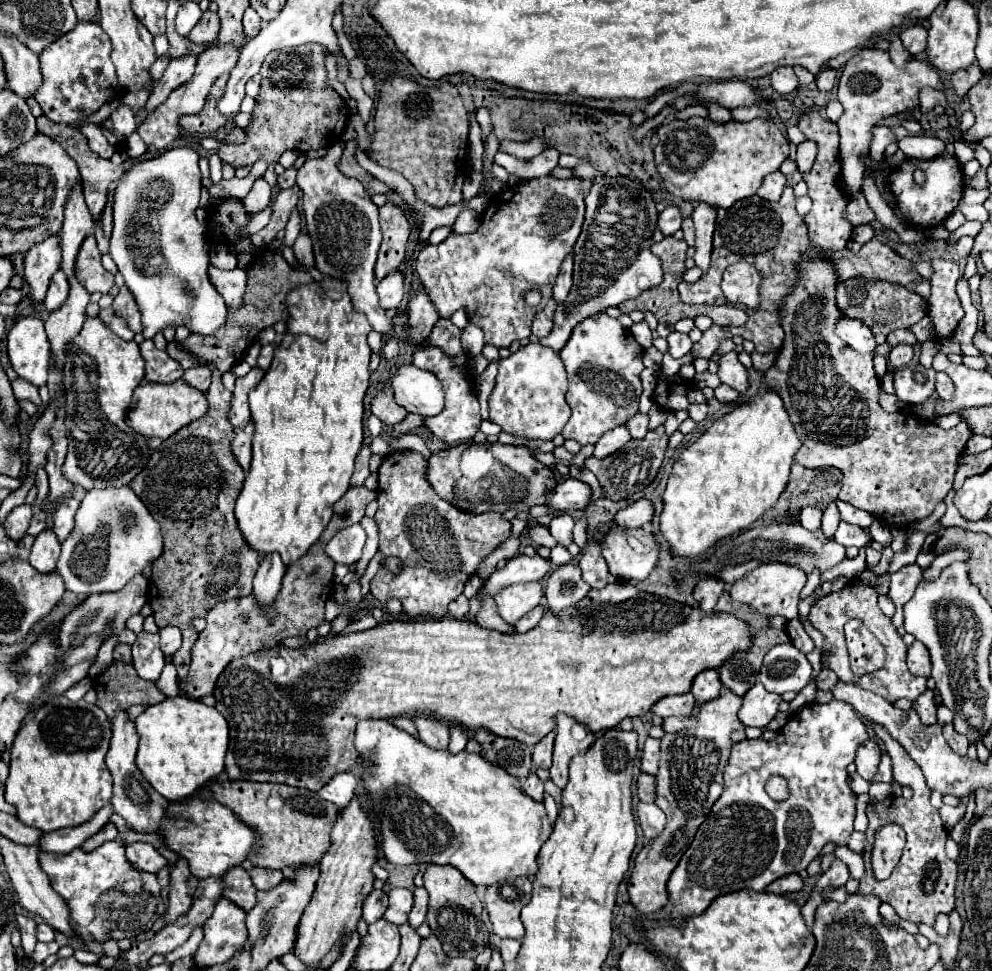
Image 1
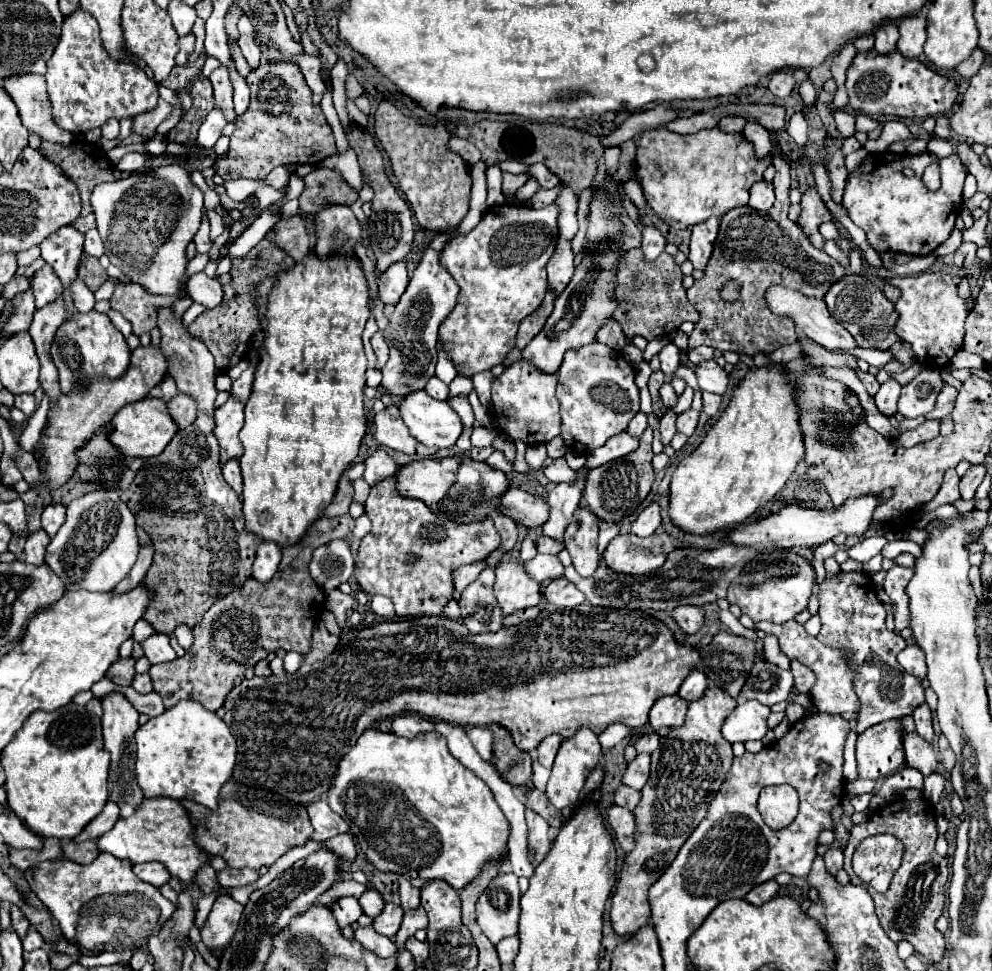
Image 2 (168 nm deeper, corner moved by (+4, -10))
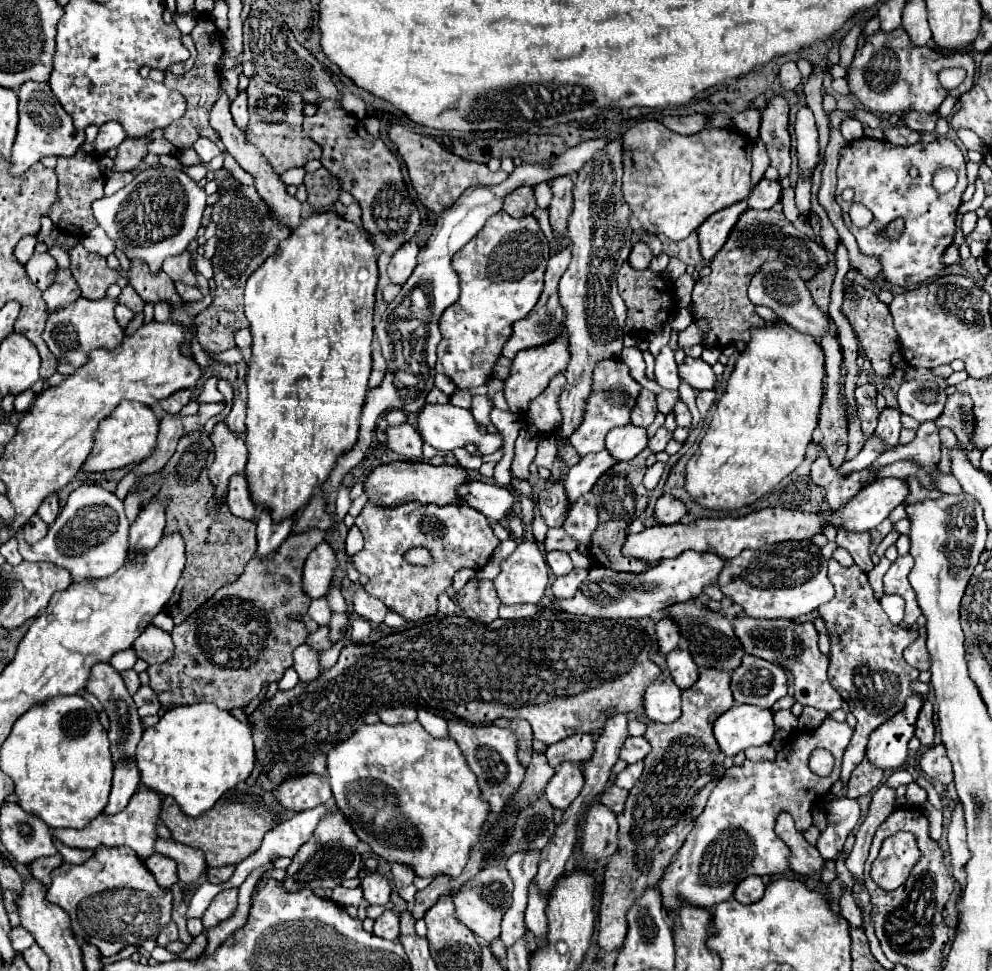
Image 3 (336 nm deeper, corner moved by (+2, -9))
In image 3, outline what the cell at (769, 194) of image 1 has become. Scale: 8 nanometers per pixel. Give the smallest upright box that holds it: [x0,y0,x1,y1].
[747,178,781,210]

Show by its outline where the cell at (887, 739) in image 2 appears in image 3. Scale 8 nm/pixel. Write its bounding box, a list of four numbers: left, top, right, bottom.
[867,696,923,770]

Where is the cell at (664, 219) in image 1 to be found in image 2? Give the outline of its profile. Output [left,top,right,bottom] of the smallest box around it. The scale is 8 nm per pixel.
[641,225,665,261]

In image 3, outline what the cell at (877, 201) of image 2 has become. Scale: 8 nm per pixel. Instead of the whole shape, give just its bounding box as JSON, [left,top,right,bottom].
[837,138,967,286]

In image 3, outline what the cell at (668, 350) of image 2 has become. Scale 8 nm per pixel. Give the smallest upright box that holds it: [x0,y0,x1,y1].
[655,346,679,390]

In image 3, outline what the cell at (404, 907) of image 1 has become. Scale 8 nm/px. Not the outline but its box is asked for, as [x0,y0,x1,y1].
[375,910,399,940]

